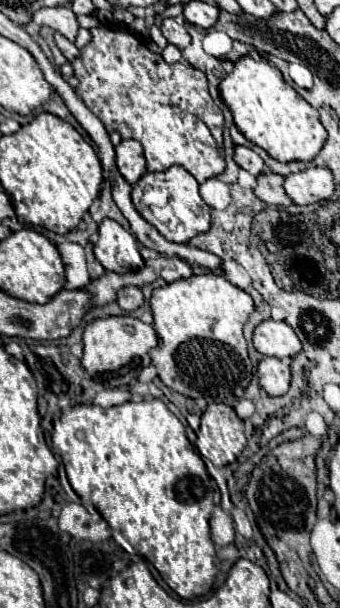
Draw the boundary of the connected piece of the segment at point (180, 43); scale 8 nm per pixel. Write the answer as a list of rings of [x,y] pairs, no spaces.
[[[164,19],[160,25],[160,31],[166,37],[166,41],[176,45],[178,49],[184,49],[190,45],[190,35],[188,35],[186,27],[182,23],[178,23],[176,19]]]

